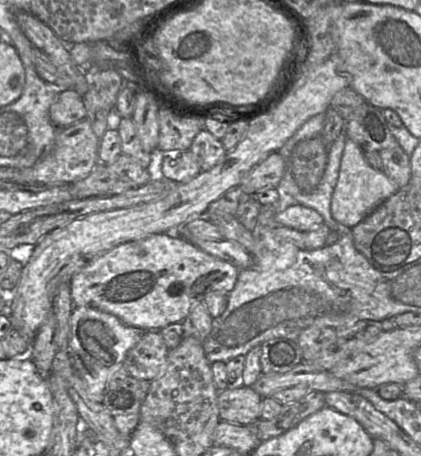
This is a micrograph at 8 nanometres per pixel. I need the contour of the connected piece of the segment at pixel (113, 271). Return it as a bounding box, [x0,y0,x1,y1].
[69,232,239,331]

